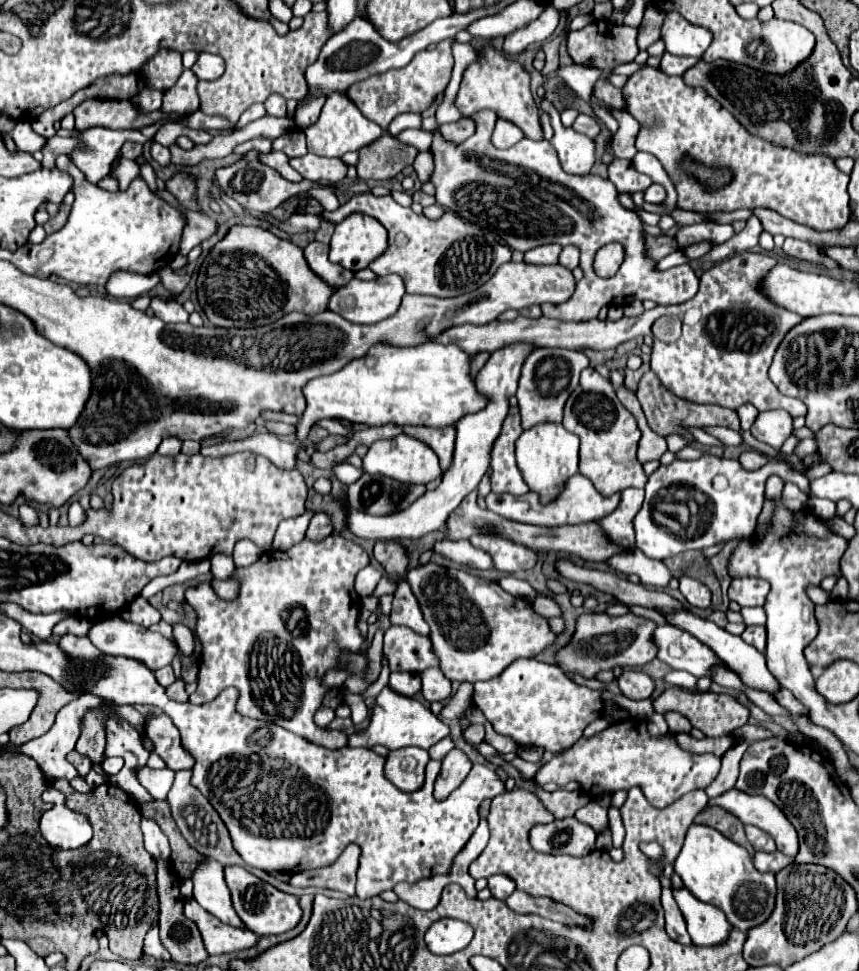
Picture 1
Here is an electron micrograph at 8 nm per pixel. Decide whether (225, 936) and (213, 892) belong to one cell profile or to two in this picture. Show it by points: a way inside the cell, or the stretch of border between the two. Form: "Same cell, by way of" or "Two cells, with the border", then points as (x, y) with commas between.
Two cells, with the border (193, 898), (205, 911), (214, 915), (223, 923), (233, 927), (245, 928)

